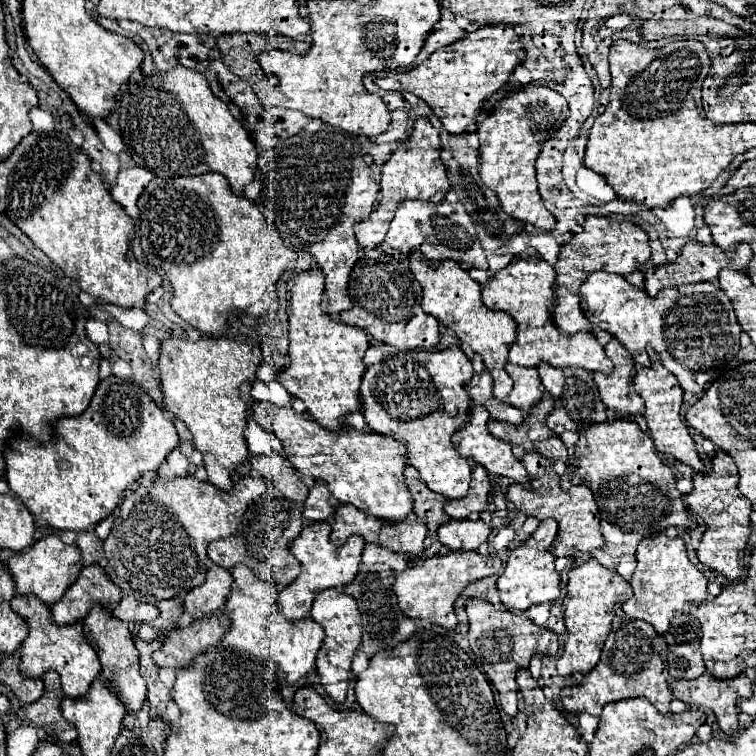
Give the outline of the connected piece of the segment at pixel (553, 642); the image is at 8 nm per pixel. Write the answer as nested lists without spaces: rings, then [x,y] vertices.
[[[471,598],[465,604],[465,610],[469,614],[469,642],[471,650],[475,654],[475,662],[483,664],[483,672],[493,682],[495,690],[499,692],[499,700],[503,710],[509,716],[517,714],[517,684],[515,684],[515,672],[519,666],[529,666],[529,660],[533,654],[557,654],[557,634],[549,628],[541,628],[533,624],[525,614],[521,612],[509,612],[505,608],[493,606],[487,600]]]

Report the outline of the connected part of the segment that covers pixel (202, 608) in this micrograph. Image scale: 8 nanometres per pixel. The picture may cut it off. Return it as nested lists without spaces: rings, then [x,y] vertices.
[[[209,564],[209,572],[205,574],[205,584],[193,588],[187,594],[185,612],[193,620],[213,614],[227,602],[231,582],[233,582],[233,578],[231,578],[229,570],[225,570],[217,564]]]

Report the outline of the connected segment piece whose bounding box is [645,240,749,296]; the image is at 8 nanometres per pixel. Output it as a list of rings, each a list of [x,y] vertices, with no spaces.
[[[691,240],[683,246],[683,250],[681,250],[681,254],[677,256],[675,262],[663,264],[659,268],[649,268],[645,272],[645,292],[655,296],[661,288],[667,288],[667,286],[677,286],[677,284],[685,284],[685,282],[713,280],[713,278],[717,278],[721,268],[727,268],[727,266],[729,268],[743,268],[747,262],[749,262],[747,244],[739,244],[731,254],[727,254],[723,248],[717,248],[717,244],[713,244],[713,242],[711,244],[701,244],[697,240]]]

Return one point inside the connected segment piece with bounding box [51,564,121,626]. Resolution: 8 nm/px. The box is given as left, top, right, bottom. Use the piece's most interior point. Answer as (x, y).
(93, 585)

